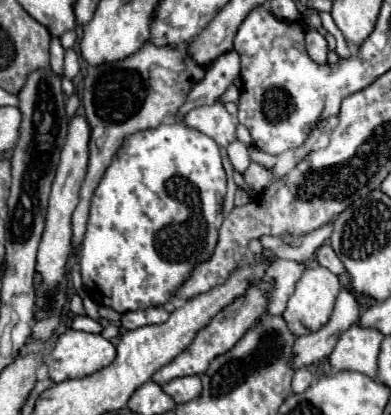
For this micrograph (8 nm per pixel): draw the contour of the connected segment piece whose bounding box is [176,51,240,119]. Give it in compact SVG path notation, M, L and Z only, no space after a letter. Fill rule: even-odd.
M228 51L222 57L218 57L206 71L204 79L196 83L192 89L186 105L178 111L176 119L182 119L190 109L198 105L212 105L218 101L218 97L226 91L228 85L240 75L240 55L236 51Z

